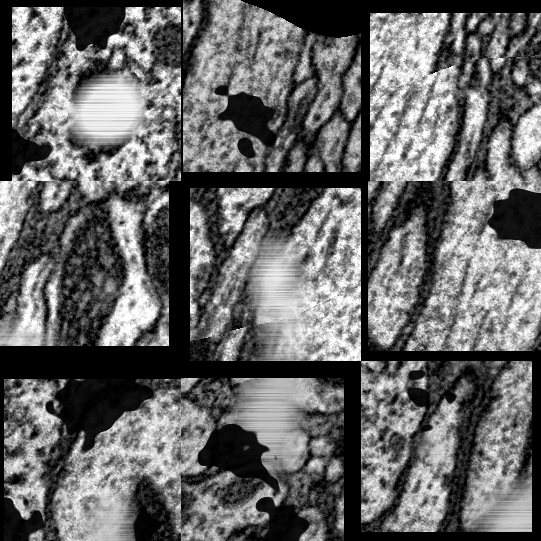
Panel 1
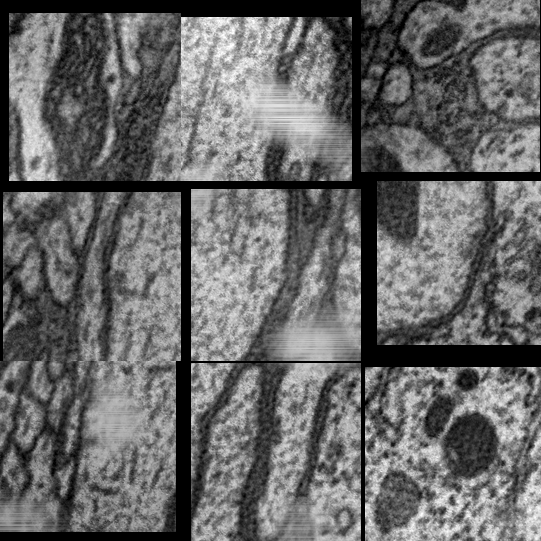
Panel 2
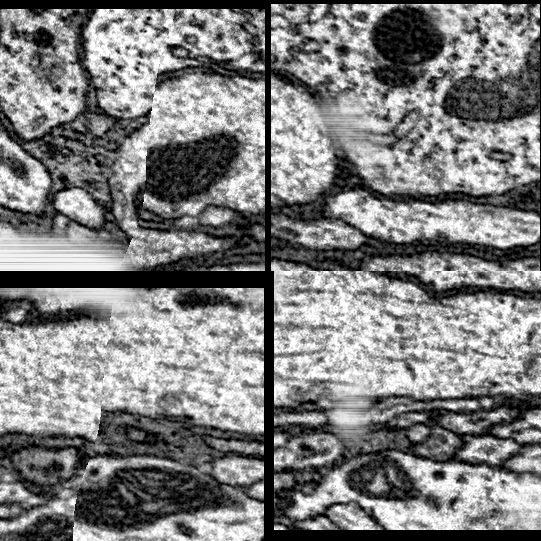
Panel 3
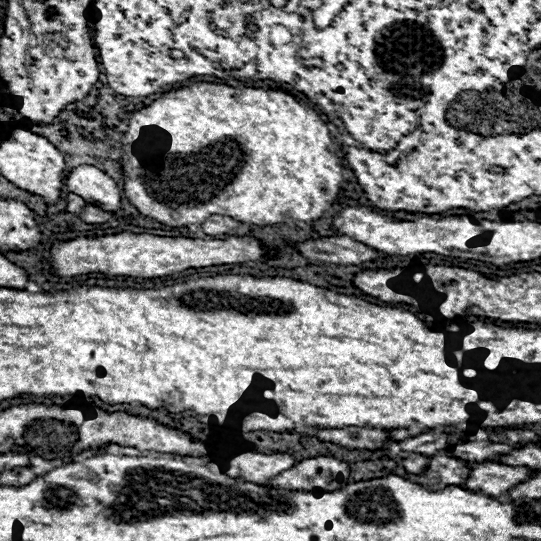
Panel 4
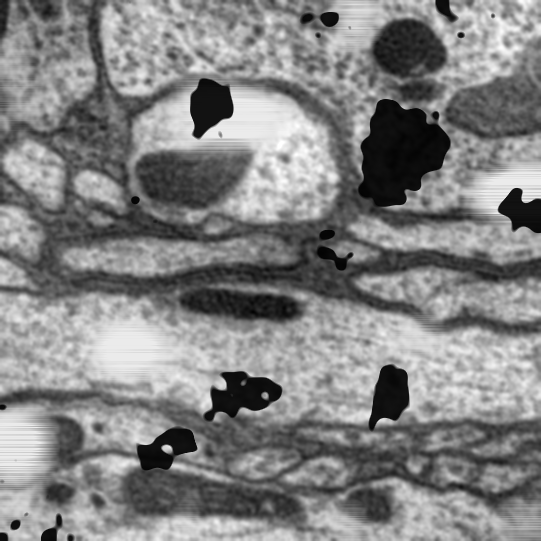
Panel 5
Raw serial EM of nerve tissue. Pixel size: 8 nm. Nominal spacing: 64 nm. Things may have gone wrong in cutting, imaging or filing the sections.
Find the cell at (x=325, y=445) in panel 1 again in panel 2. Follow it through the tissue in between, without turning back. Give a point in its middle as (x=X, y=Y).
(x=368, y=88)

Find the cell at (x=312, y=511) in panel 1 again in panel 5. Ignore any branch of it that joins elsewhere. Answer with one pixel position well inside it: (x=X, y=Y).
(x=12, y=230)

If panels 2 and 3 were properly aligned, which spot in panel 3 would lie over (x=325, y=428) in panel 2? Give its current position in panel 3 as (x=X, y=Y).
(x=417, y=188)

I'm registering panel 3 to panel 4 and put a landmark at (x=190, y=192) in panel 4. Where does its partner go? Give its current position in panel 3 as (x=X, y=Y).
(x=186, y=184)

